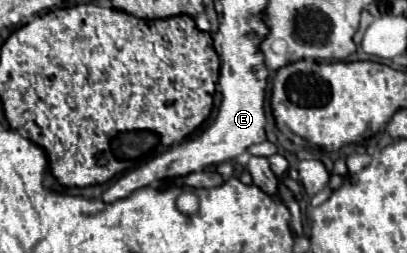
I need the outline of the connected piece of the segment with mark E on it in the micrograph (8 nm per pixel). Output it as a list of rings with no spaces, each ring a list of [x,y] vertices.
[[[265,18],[261,20],[249,20],[245,26],[223,32],[225,42],[221,44],[221,74],[217,80],[217,86],[221,90],[221,106],[217,112],[215,122],[203,130],[203,134],[185,140],[183,144],[163,152],[161,156],[149,160],[147,164],[135,168],[133,172],[125,174],[123,178],[117,178],[105,192],[103,202],[115,202],[121,198],[127,198],[133,190],[149,186],[153,182],[165,180],[165,178],[177,178],[191,172],[201,172],[207,166],[221,164],[225,160],[233,160],[247,152],[251,144],[265,142],[265,88],[269,78],[269,68],[265,66],[265,56],[261,52],[261,42],[269,34],[269,26],[265,24]]]

